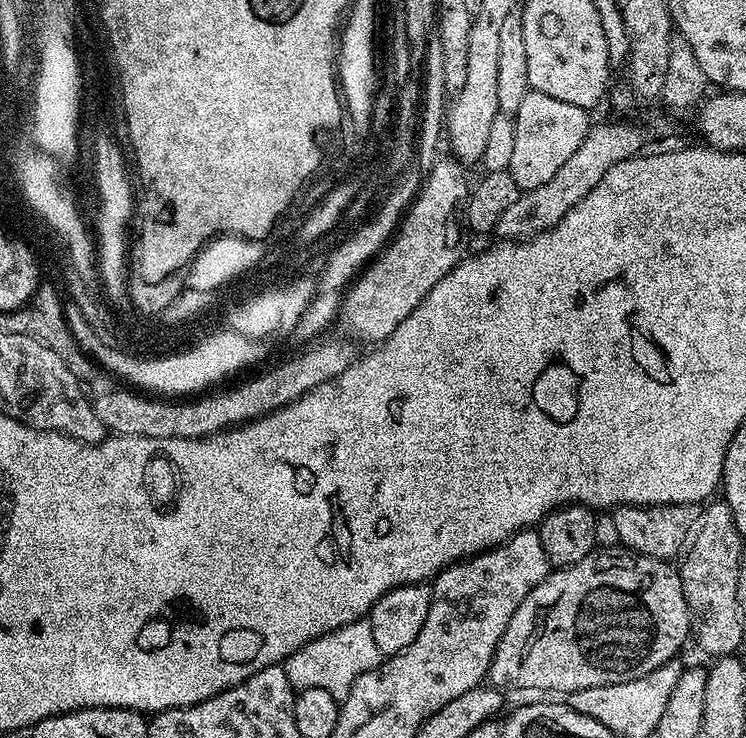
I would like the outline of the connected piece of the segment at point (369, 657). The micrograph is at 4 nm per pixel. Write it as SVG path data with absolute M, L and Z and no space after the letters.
M365 618L350 622L338 630L330 630L314 638L314 642L306 642L306 646L294 650L294 654L290 654L282 666L293 689L327 690L329 694L334 694L336 700L343 701L356 679L366 674L366 670L374 670L381 663L382 654L374 642L374 630L370 630L370 622Z

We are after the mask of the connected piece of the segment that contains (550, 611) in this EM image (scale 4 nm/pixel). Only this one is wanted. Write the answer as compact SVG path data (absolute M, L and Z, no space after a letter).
M593 550L582 562L574 562L568 568L557 568L549 571L547 578L538 582L526 598L522 598L522 606L514 610L502 638L492 655L492 664L488 668L487 679L501 690L508 688L533 688L536 692L561 692L567 694L578 690L590 690L594 686L606 686L618 682L630 682L634 678L642 678L642 674L650 674L650 670L658 670L662 665L669 664L672 659L681 654L680 647L689 643L690 614L686 606L686 594L682 594L680 573L669 561L659 560L653 556L638 556L627 550Z

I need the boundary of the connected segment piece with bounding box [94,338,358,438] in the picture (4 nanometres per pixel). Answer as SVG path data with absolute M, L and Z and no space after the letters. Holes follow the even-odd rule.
M321 339L300 350L297 356L274 365L269 372L264 372L261 376L238 385L237 388L228 388L225 392L214 393L213 396L204 394L199 398L184 398L179 401L181 404L175 404L177 401L172 398L151 400L153 398L151 395L141 394L136 390L104 392L94 400L96 417L102 421L109 433L118 436L145 436L146 438L213 436L216 432L235 428L250 420L258 420L261 416L268 416L297 400L314 386L342 374L342 370L349 368L353 360L357 359L358 351L356 352L357 345L351 339L339 339ZM200 398L201 400L196 400Z

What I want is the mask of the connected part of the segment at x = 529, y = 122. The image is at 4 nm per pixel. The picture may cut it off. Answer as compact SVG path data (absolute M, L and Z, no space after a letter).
M529 90L514 115L514 155L507 172L521 188L541 188L582 146L590 127L589 109Z

